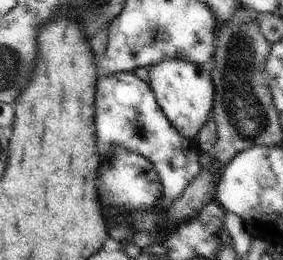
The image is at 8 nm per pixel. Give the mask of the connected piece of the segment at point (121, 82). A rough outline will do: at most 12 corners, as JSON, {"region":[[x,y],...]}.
{"region":[[134,73],[100,77],[100,155],[152,162],[167,211],[201,170],[196,139],[174,129]]}

